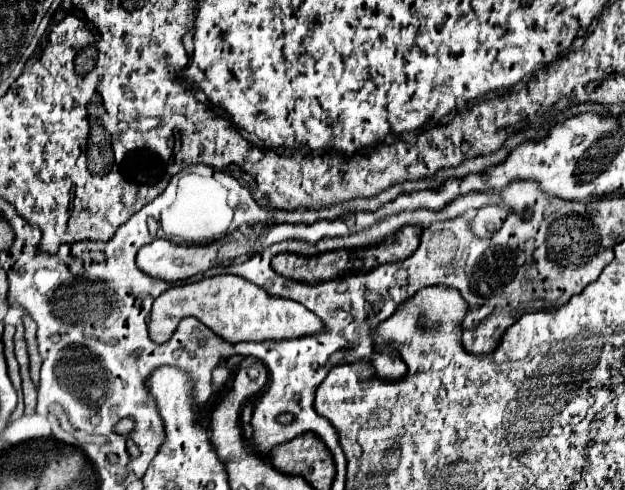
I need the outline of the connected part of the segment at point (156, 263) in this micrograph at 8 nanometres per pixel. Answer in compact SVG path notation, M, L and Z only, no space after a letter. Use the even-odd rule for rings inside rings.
M225 236L225 238L217 240L217 242L205 244L205 246L199 246L199 244L181 246L181 244L173 244L169 240L153 240L151 244L143 246L137 252L137 266L139 266L139 270L143 270L145 274L149 274L151 278L157 278L157 280L165 280L165 282L185 280L185 278L191 278L195 274L203 274L211 266L215 266L217 264L217 250L225 242L229 242L229 236Z

